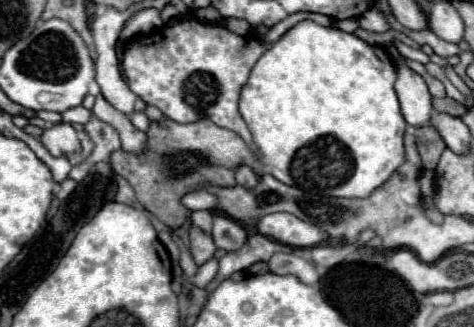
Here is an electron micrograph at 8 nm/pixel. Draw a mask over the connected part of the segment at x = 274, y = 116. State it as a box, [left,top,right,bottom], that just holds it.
[239,20,407,198]

